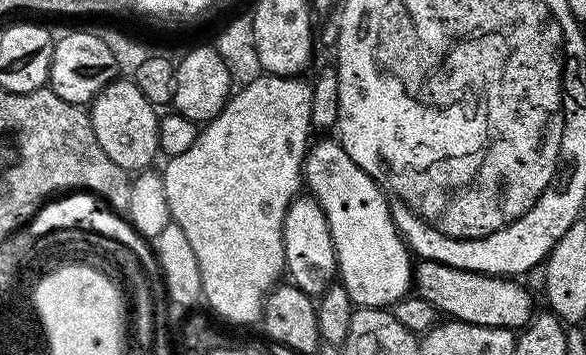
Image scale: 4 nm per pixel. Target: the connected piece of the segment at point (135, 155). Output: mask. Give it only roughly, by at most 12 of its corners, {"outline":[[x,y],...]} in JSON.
{"outline":[[117,78],[90,105],[106,158],[137,174],[160,152],[157,105]]}

